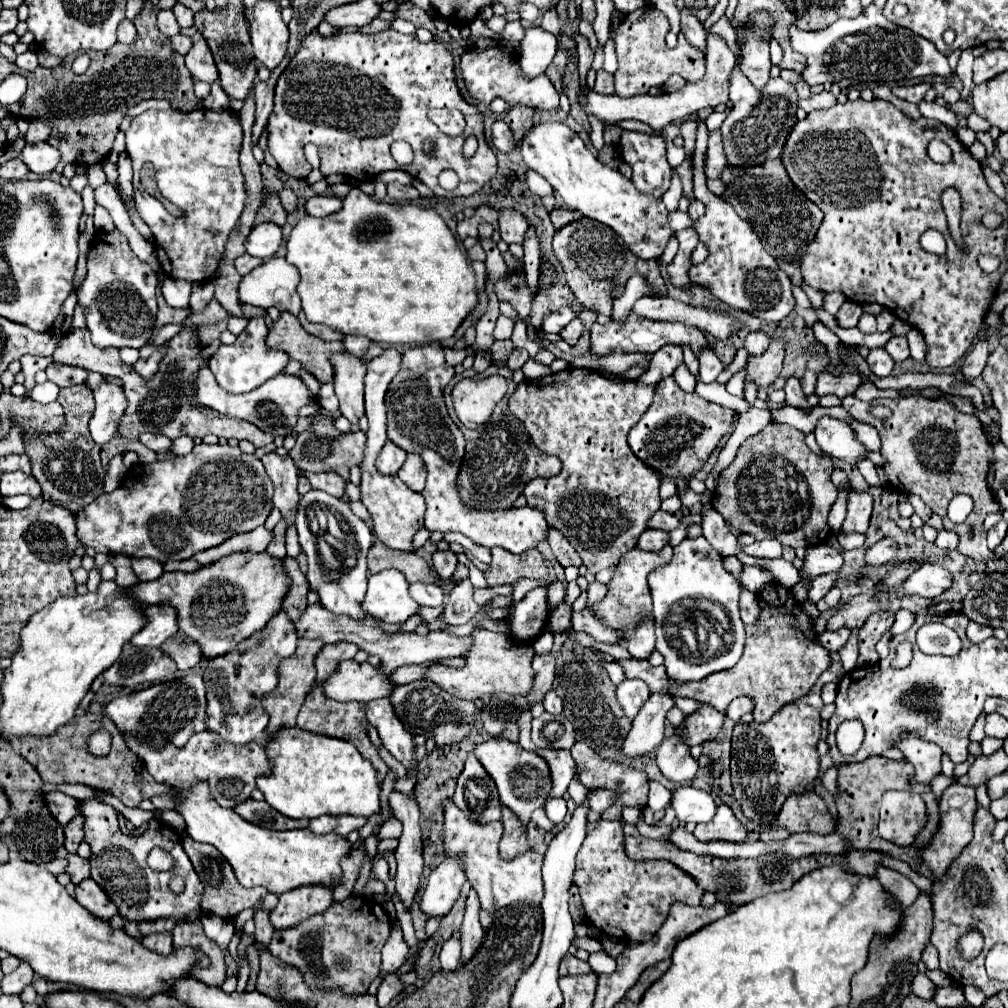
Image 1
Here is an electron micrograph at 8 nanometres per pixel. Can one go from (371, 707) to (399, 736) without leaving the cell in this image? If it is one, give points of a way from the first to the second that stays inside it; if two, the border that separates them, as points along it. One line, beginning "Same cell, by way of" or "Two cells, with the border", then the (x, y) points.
Same cell, by way of (381, 722)

